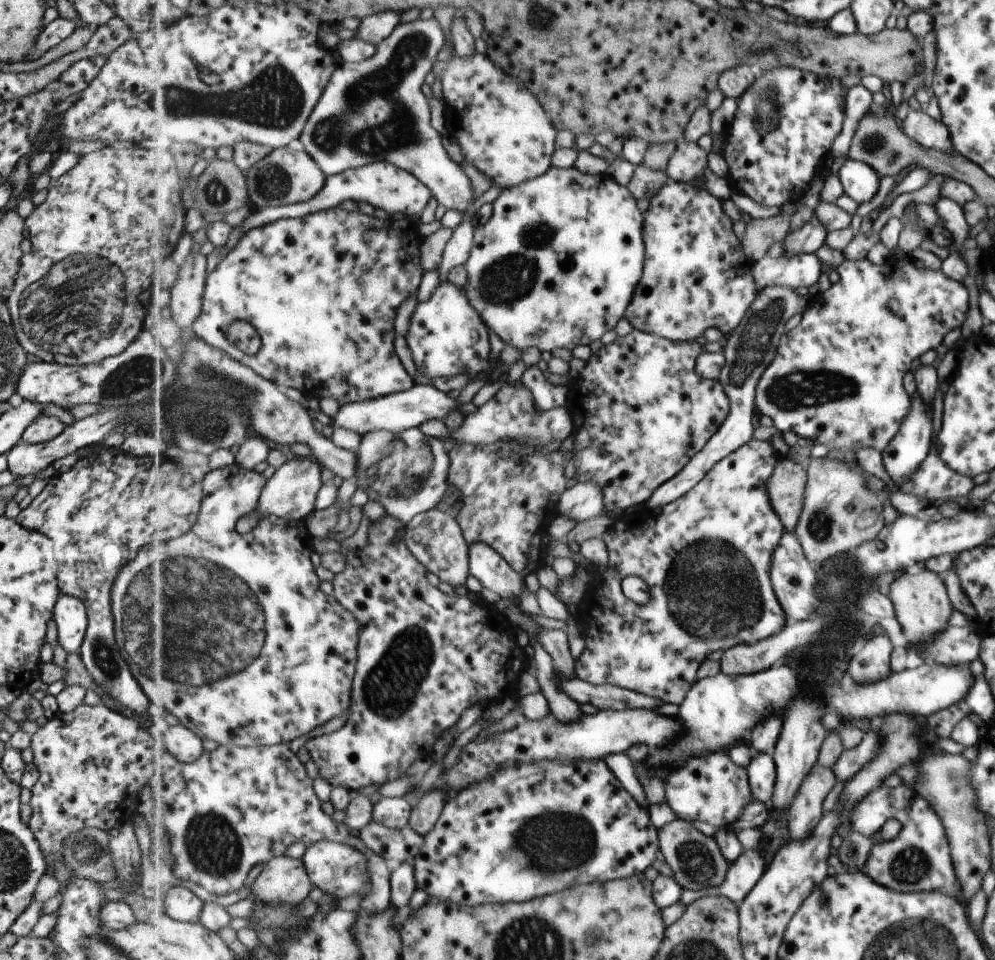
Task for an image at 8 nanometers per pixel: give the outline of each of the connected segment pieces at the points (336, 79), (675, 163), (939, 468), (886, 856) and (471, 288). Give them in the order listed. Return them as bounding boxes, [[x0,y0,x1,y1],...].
[[300,18,475,213],[666,138,708,182],[896,407,974,504],[850,783,960,896],[465,167,646,351]]

